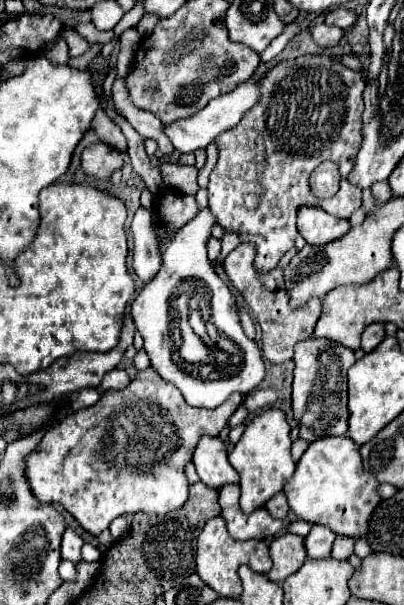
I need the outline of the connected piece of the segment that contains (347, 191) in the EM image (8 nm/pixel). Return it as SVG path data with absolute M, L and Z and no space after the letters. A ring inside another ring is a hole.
M301 55L289 61L279 61L269 67L261 81L259 101L243 115L243 119L215 139L219 149L217 165L209 177L209 209L217 223L227 233L235 233L241 243L255 245L255 269L267 273L277 267L279 259L295 245L297 227L295 215L301 207L321 207L333 217L349 219L361 207L361 189L349 183L349 171L355 165L355 155L361 147L361 113L365 71L349 69L341 61L327 55ZM321 161L333 161L341 171L341 187L329 199L317 199L309 189L309 175Z

